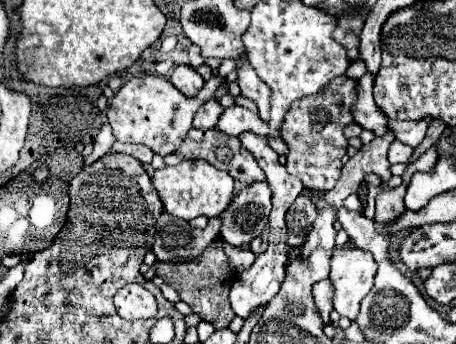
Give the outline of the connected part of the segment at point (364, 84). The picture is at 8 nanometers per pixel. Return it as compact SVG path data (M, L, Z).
M362 75L358 79L358 101L352 109L352 115L354 115L354 121L364 127L364 129L370 129L374 131L376 135L384 135L388 131L388 123L386 123L386 117L380 113L380 109L376 107L374 103L374 97L372 97L372 89L374 89L374 75Z

